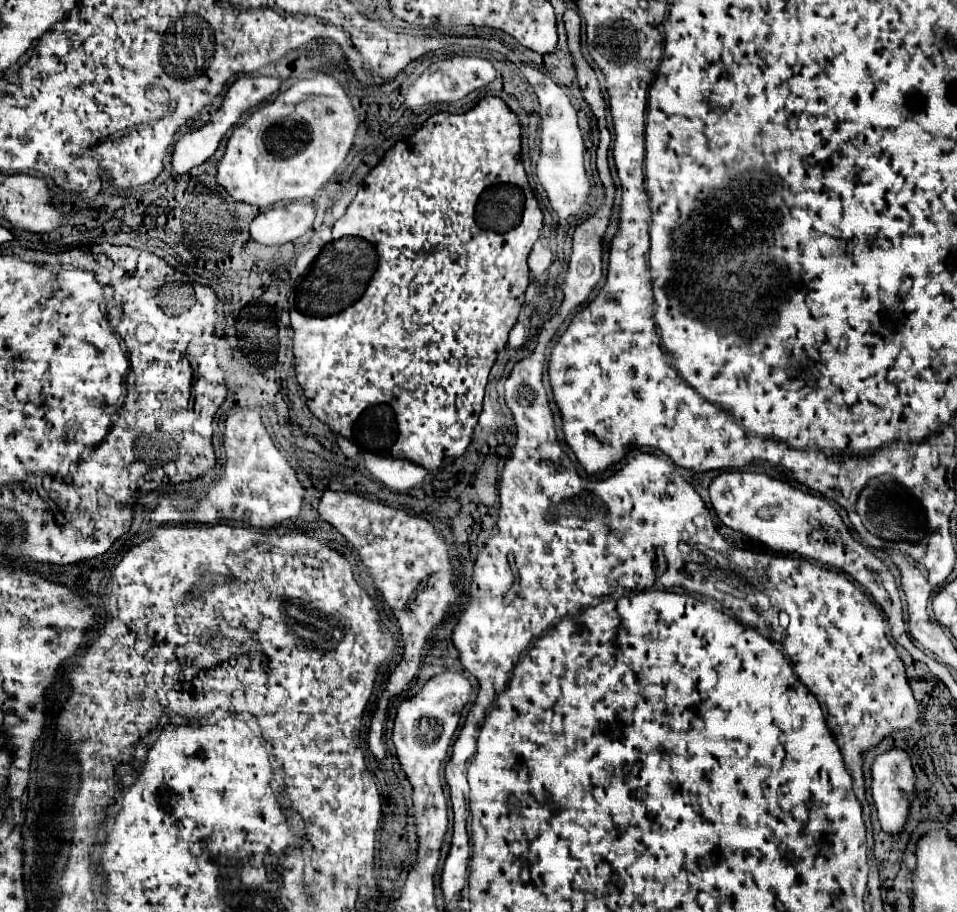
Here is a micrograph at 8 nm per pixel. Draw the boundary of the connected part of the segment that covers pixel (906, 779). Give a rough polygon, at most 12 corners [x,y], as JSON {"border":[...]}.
{"border":[[900,749],[872,763],[872,797],[882,831],[900,835],[916,775]]}

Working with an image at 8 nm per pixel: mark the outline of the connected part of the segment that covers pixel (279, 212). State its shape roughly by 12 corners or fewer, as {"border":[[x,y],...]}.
{"border":[[288,203],[260,213],[250,237],[284,245],[314,223],[310,203]]}

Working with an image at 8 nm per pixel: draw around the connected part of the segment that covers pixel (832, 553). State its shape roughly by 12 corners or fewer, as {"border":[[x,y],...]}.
{"border":[[764,473],[710,483],[726,527],[778,553],[840,569],[870,593],[880,581],[892,639],[900,593],[880,559],[856,543],[826,499]]}

